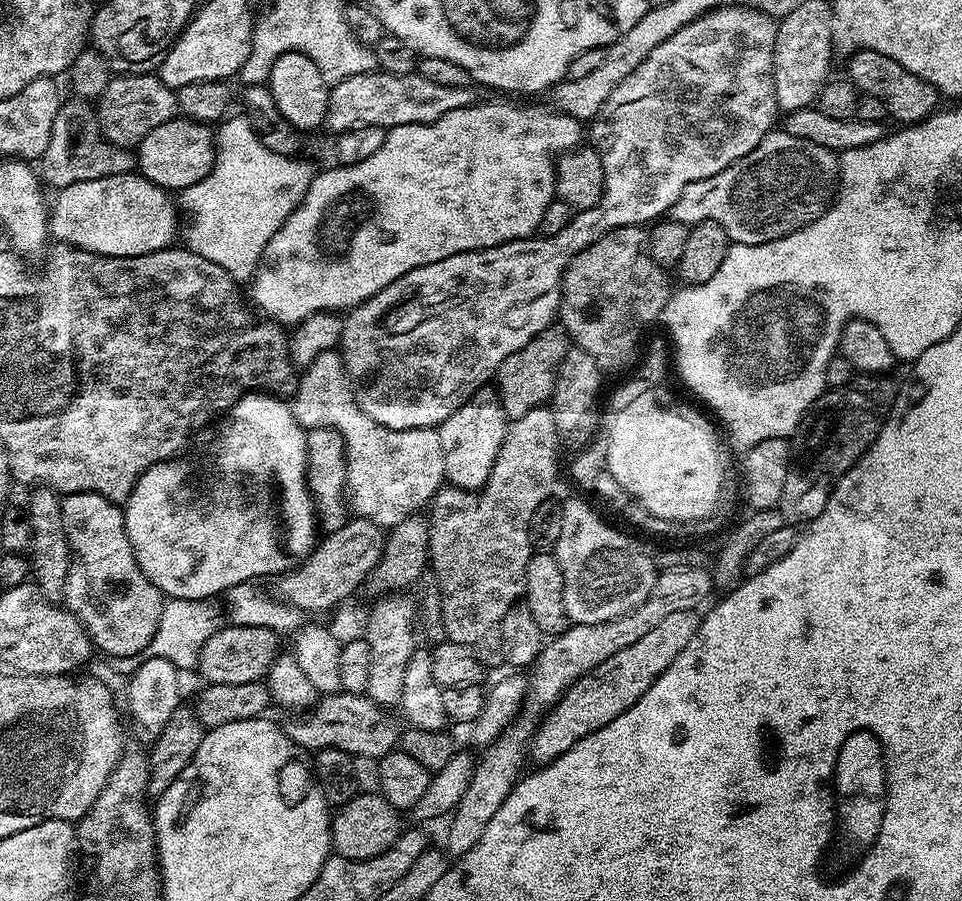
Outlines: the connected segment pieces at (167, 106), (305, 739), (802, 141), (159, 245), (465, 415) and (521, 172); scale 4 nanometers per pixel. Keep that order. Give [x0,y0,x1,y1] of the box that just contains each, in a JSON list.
[[95,74,177,149],[287,692,398,760],[670,130,839,244],[48,171,178,256],[438,386,510,492],[250,102,581,326]]

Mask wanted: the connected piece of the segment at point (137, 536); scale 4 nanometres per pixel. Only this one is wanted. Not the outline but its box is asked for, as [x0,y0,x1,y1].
[122,391,318,600]

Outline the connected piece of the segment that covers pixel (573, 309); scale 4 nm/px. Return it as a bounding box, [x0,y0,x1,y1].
[559,224,668,373]

